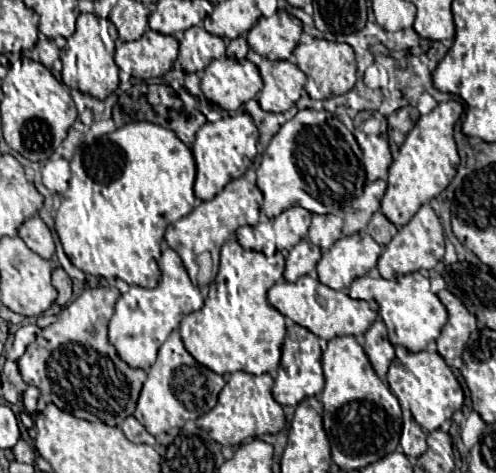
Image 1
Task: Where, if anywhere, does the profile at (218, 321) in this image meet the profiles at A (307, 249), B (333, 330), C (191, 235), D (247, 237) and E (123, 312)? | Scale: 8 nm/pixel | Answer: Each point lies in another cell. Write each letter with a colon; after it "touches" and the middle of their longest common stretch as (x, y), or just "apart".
A: touches (284, 267)
B: touches (272, 305)
C: touches (212, 280)
D: touches (241, 245)
E: touches (192, 312)

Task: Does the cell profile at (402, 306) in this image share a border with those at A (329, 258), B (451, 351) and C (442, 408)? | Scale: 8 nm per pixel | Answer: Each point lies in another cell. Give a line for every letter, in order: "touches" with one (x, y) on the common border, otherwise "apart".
A: touches (359, 277)
B: touches (447, 316)
C: touches (411, 351)

